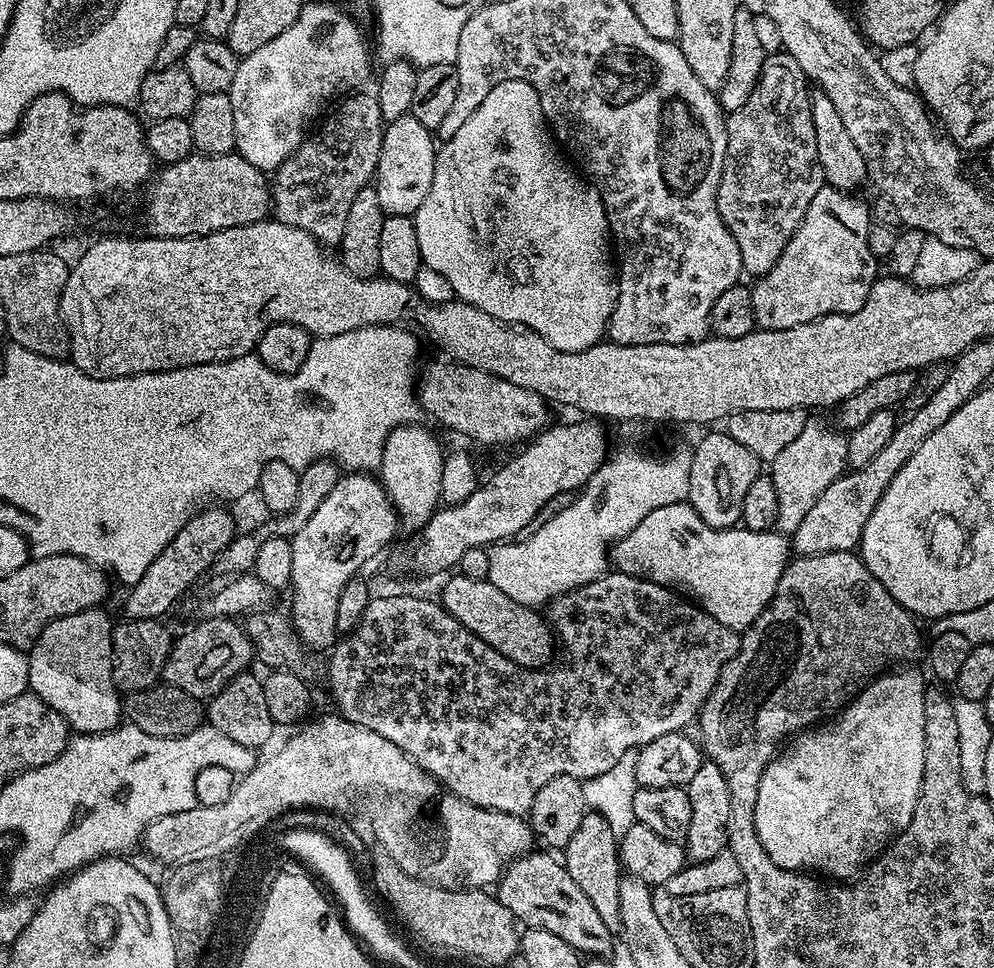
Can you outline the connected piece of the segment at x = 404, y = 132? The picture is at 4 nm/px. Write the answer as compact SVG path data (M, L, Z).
M404 114L391 124L392 121L384 130L374 177L378 206L385 216L415 217L422 202L426 202L426 194L430 194L430 182L434 182L438 144L430 129L422 126L422 122L418 122L411 114Z

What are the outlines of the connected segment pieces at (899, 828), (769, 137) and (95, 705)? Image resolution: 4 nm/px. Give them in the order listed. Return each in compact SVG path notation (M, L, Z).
M900 672L897 676L892 676L893 674L881 674L872 681L871 684L865 684L861 688L860 692L856 695L855 700L848 705L847 708L843 709L835 718L829 719L827 722L821 723L819 726L813 727L811 730L805 730L795 737L781 751L779 754L772 757L770 763L764 768L763 774L760 775L760 781L758 782L758 798L756 799L756 833L758 838L762 842L766 851L770 854L770 858L779 868L786 868L789 870L816 870L812 868L829 868L833 872L833 877L836 878L848 878L852 871L856 867L859 869L861 866L867 865L869 861L873 859L891 841L893 838L900 835L904 829L910 826L910 818L914 814L916 809L916 803L920 797L920 787L922 786L922 778L924 777L924 727L926 726L926 718L924 717L924 694L926 691L926 684L923 684L916 676L911 676L908 672Z
M785 50L767 53L762 62L758 82L754 86L750 98L746 98L746 106L742 106L738 110L727 113L724 133L726 134L726 154L724 155L724 165L722 166L722 174L720 175L720 181L718 182L718 194L716 195L718 214L722 218L724 225L730 230L734 242L738 242L741 269L743 269L745 273L756 272L755 274L760 274L767 270L767 268L780 257L782 250L784 249L785 241L788 240L793 229L796 228L801 217L804 216L806 206L810 204L810 198L814 198L814 194L818 194L818 190L825 187L826 184L824 171L818 162L818 142L816 141L816 135L814 134L810 81L803 72L803 63L801 63L797 57L792 56L791 53Z
M89 610L87 612L79 612L78 614L70 614L66 618L58 618L54 622L50 622L42 630L42 634L36 637L31 645L28 657L28 686L32 693L41 700L46 706L50 706L61 719L65 720L69 729L76 734L101 734L103 732L111 732L113 729L121 727L122 724L122 696L121 693L112 684L112 625L111 619L100 613L100 610Z

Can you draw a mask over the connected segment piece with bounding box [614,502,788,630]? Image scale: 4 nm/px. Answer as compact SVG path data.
M681 502L650 510L650 514L646 514L646 518L634 526L634 530L617 540L614 545L614 564L619 571L640 576L655 584L663 584L665 588L675 589L676 584L685 584L692 591L691 599L715 620L722 622L725 628L743 630L752 624L776 593L780 575L785 569L782 562L785 552L788 552L787 541L776 530L751 532L743 526L715 530L698 518L691 504Z

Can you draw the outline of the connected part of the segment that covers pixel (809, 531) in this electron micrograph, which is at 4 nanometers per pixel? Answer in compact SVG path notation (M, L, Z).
M936 387L929 396L929 400L909 420L899 423L896 433L890 437L886 447L877 456L870 458L866 467L841 474L835 477L832 484L826 486L824 493L810 507L802 522L798 523L796 532L791 533L790 548L792 552L796 551L797 557L817 556L827 552L850 552L859 545L866 522L894 474L910 458L910 454L914 454L914 450L922 442L926 442L926 438L934 434L934 430L938 430L938 426L949 420L967 401L964 396L944 396L944 392L939 392Z

